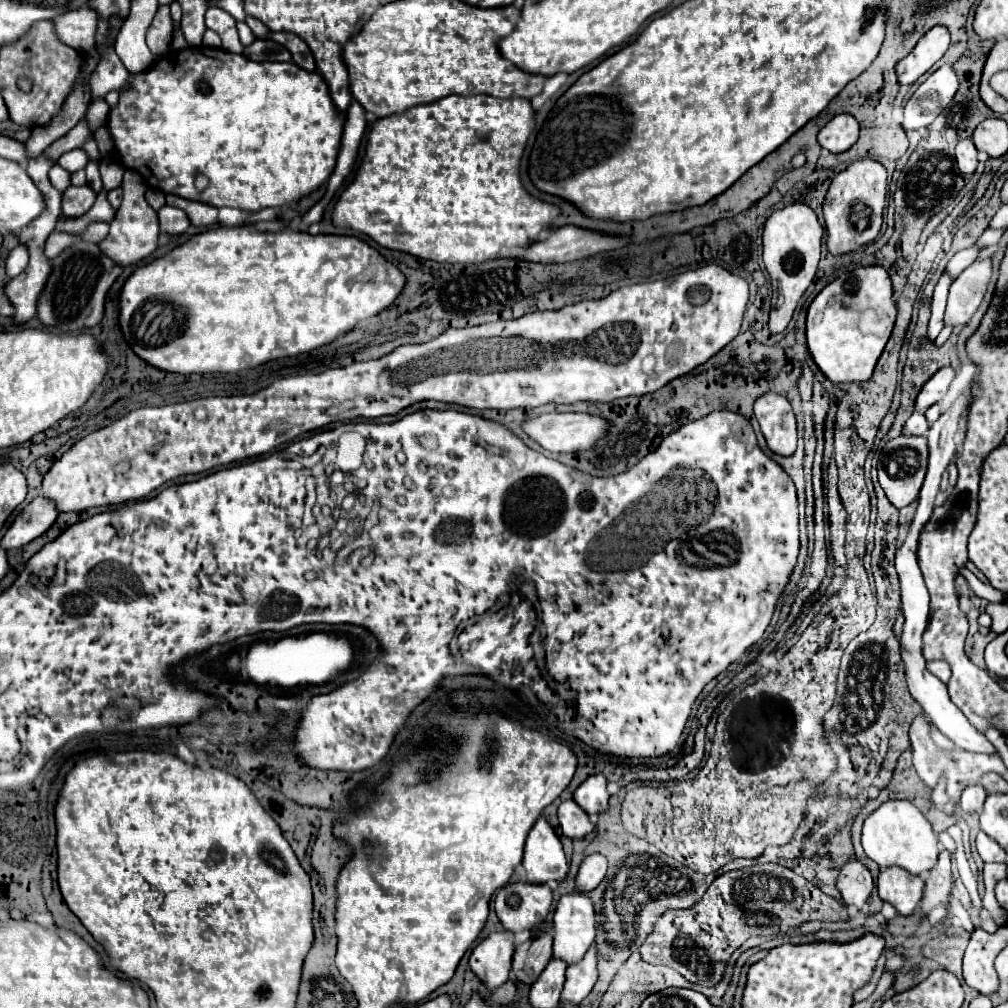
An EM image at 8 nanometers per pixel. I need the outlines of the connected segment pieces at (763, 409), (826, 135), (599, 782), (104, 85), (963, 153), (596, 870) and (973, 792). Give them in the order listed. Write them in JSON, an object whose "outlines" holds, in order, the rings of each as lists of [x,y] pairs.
{"outlines":[[[[766,393],[754,403],[754,415],[760,423],[768,449],[782,457],[794,455],[796,419],[788,399],[778,393]]],[[[840,113],[820,129],[818,143],[830,153],[842,153],[858,141],[858,129],[860,125],[852,115]]],[[[592,775],[588,777],[574,793],[574,801],[588,813],[588,815],[600,815],[608,811],[610,795],[606,791],[606,777],[604,775]]],[[[114,51],[102,53],[96,71],[90,77],[92,99],[104,99],[108,91],[122,91],[130,83],[132,75],[134,73],[130,73],[124,63],[120,63]]],[[[962,139],[956,145],[956,163],[964,175],[972,175],[976,171],[978,159],[976,159],[976,147],[974,147],[972,139]]],[[[590,855],[582,861],[576,873],[576,891],[588,893],[598,887],[606,875],[606,859],[602,855]]],[[[972,785],[962,793],[960,807],[966,813],[980,813],[982,805],[984,805],[984,799],[986,799],[986,791],[982,789],[982,785]]]]}

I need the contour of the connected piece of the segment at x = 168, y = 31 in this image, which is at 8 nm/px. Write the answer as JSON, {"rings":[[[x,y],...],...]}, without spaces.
{"rings":[[[162,5],[162,7],[158,7],[154,21],[146,33],[148,49],[152,51],[152,55],[156,59],[168,53],[168,47],[172,41],[172,31],[174,31],[174,23],[172,23],[172,15],[170,15],[170,7]]]}

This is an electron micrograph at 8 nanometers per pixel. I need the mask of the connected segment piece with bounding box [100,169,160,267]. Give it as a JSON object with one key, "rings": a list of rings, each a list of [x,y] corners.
{"rings":[[[126,169],[124,179],[122,179],[122,189],[124,189],[122,205],[120,205],[114,221],[110,223],[108,237],[104,241],[100,241],[100,251],[108,259],[112,259],[116,265],[128,267],[128,265],[138,263],[138,261],[142,261],[142,259],[146,259],[148,255],[154,253],[156,237],[160,233],[160,227],[158,227],[156,211],[144,199],[146,181],[142,179],[142,175],[134,173],[134,169]]]}

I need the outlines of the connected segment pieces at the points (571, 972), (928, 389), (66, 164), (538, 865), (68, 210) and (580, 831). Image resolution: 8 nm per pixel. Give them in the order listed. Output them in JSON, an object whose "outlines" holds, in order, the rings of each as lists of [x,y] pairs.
{"outlines":[[[[590,947],[590,953],[586,953],[586,957],[578,965],[572,965],[566,969],[566,983],[560,995],[560,1003],[578,1005],[584,997],[588,997],[596,979],[598,979],[596,949]]],[[[942,367],[940,371],[936,371],[930,377],[930,381],[926,381],[922,385],[922,389],[920,389],[918,397],[916,397],[914,409],[920,411],[920,413],[924,413],[930,405],[934,405],[936,401],[940,401],[946,395],[952,379],[954,379],[954,369],[952,367]]],[[[76,147],[76,149],[68,151],[68,153],[64,153],[64,155],[58,159],[58,163],[60,163],[60,167],[64,167],[66,171],[74,173],[74,171],[86,167],[88,155],[86,155],[86,151],[84,151],[82,147]]],[[[540,817],[528,833],[522,867],[526,873],[526,883],[532,885],[562,881],[568,873],[562,843],[544,817]]],[[[70,185],[62,193],[62,213],[66,217],[80,217],[94,205],[96,193],[90,185]]],[[[562,801],[560,803],[558,821],[560,821],[562,833],[568,839],[582,839],[594,831],[594,823],[574,801]]]]}

